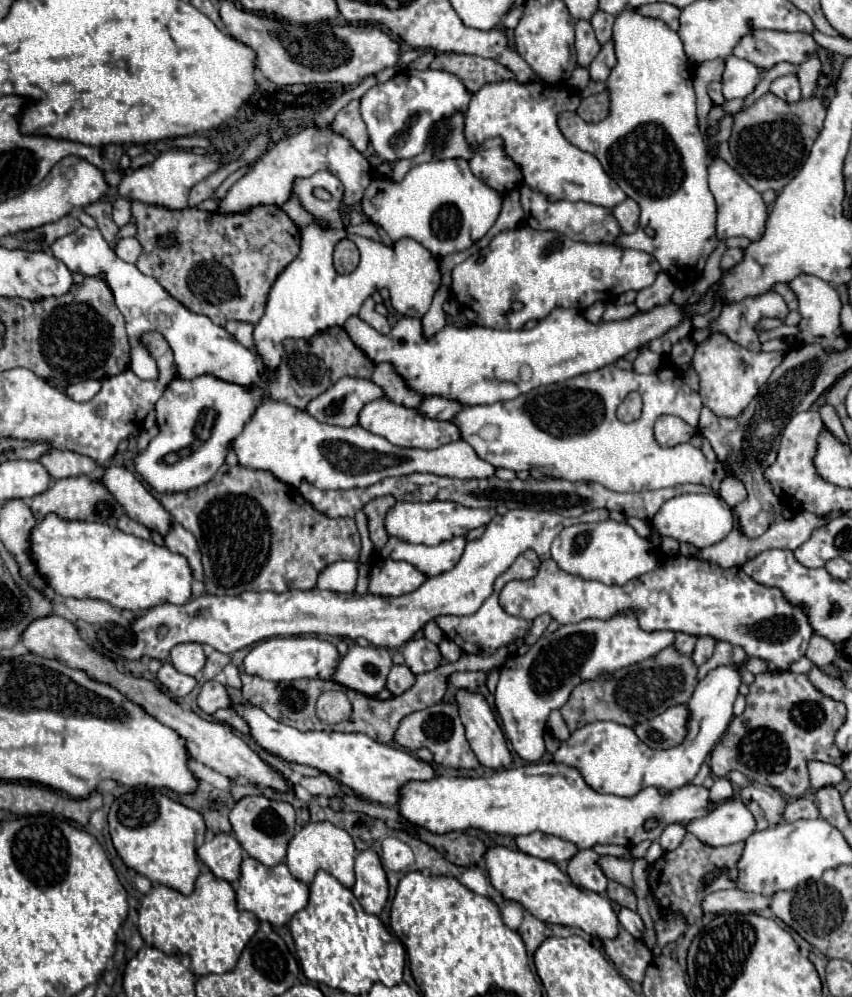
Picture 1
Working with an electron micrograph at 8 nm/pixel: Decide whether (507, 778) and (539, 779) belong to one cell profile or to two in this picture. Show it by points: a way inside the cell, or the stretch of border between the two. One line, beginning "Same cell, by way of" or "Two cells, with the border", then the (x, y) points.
Same cell, by way of (528, 782)

